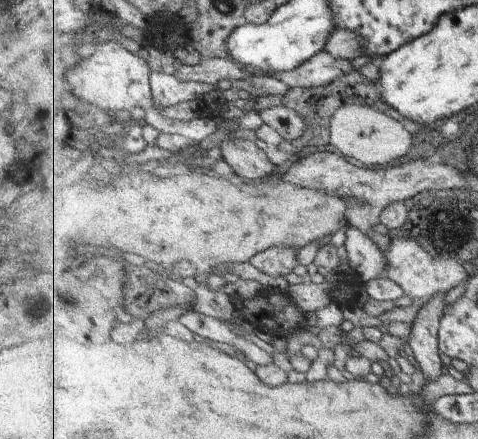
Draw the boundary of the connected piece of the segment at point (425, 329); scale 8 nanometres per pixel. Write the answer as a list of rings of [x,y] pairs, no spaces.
[[[442,293],[429,299],[425,305],[417,309],[418,315],[412,330],[410,345],[415,350],[416,360],[424,376],[431,381],[438,380],[446,369],[440,356],[439,332],[450,305],[452,304],[448,303],[448,294]]]

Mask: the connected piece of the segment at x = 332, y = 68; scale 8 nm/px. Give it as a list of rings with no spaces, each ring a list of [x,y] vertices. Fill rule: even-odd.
[[[324,50],[310,61],[305,62],[299,69],[279,71],[273,76],[283,81],[289,87],[328,86],[335,80],[341,79],[354,71],[354,62],[350,59],[336,58],[331,52]]]

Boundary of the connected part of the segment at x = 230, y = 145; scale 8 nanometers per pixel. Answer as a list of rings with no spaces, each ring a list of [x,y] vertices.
[[[226,139],[222,142],[221,156],[233,170],[248,180],[262,180],[280,168],[265,151],[252,140]]]

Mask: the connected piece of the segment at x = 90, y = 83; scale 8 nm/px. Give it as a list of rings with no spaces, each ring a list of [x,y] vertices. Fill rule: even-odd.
[[[110,41],[97,44],[85,56],[84,62],[78,64],[74,70],[69,72],[68,82],[74,91],[79,92],[79,97],[87,104],[95,105],[109,112],[119,111],[123,114],[132,108],[144,108],[150,110],[154,102],[152,94],[152,65],[142,56],[126,49],[122,43]]]

